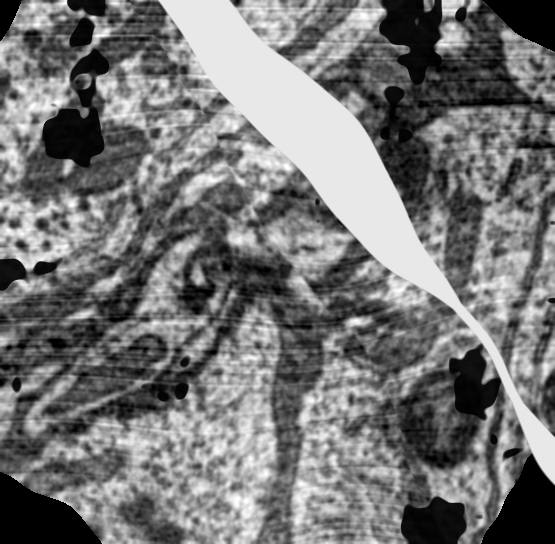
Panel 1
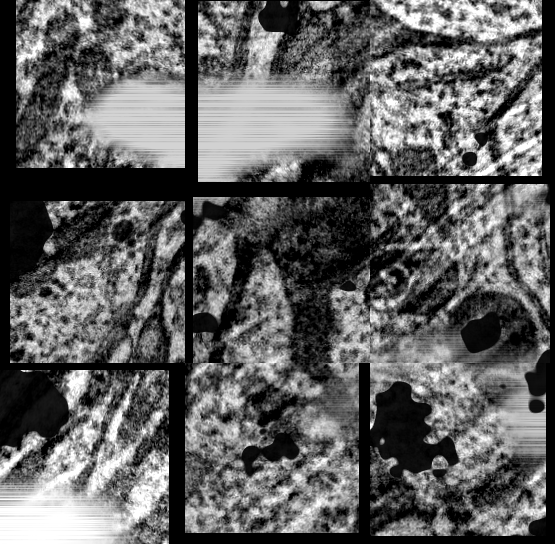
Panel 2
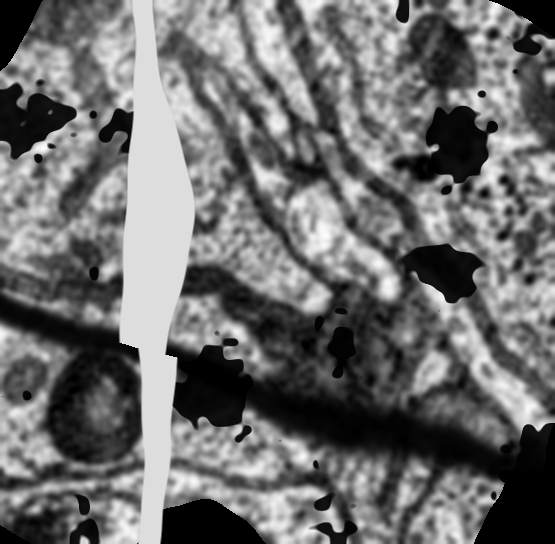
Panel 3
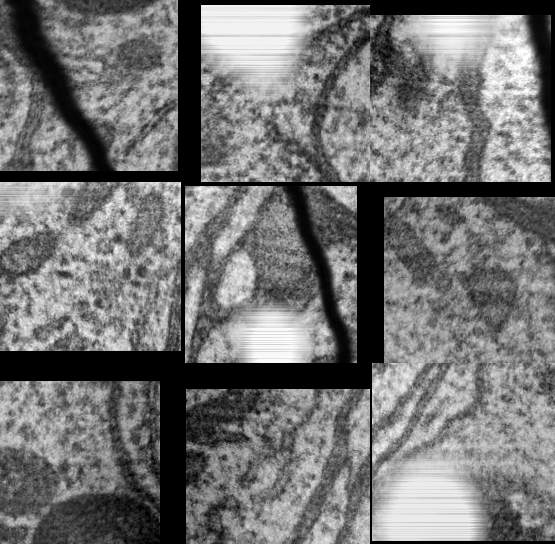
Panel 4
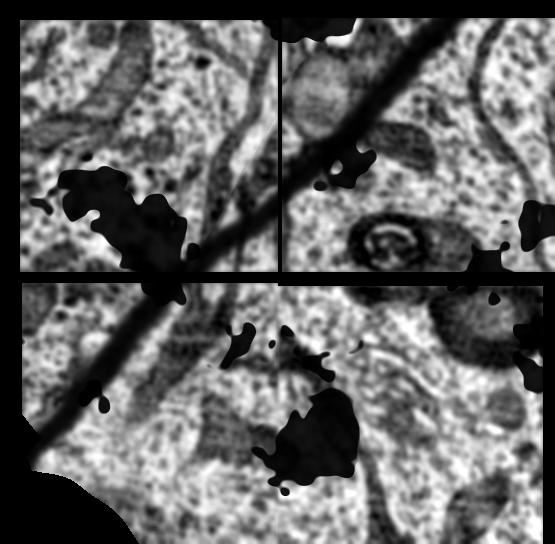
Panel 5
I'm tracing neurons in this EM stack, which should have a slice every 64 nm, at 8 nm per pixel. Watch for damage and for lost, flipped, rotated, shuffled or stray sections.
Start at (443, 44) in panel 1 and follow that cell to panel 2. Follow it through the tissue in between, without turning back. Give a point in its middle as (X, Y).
(346, 14)

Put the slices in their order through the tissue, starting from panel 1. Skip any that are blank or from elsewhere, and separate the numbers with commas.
1, 2, 3, 5, 4

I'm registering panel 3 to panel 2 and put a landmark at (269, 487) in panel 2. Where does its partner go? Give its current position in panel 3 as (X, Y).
(59, 185)

